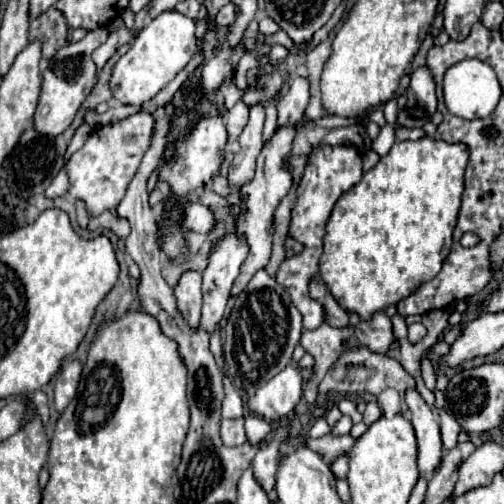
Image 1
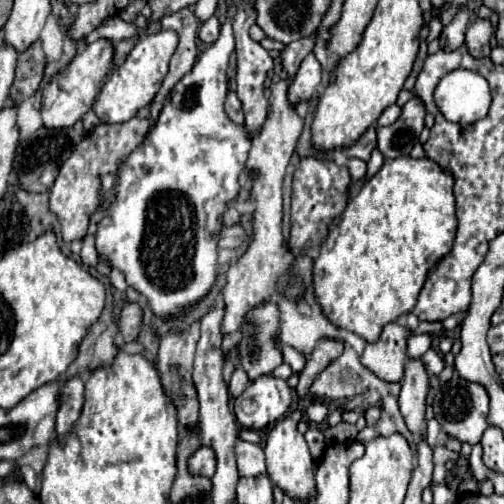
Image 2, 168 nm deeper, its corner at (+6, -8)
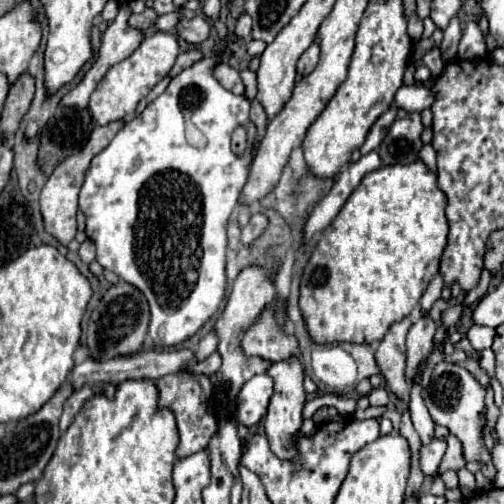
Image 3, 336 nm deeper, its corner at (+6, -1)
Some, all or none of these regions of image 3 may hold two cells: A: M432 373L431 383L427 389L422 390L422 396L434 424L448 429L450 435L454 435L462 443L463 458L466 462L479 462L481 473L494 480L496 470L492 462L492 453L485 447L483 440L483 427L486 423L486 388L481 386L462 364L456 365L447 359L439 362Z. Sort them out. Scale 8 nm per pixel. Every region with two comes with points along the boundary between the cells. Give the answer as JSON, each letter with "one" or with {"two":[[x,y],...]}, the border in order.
{"A":"one"}

